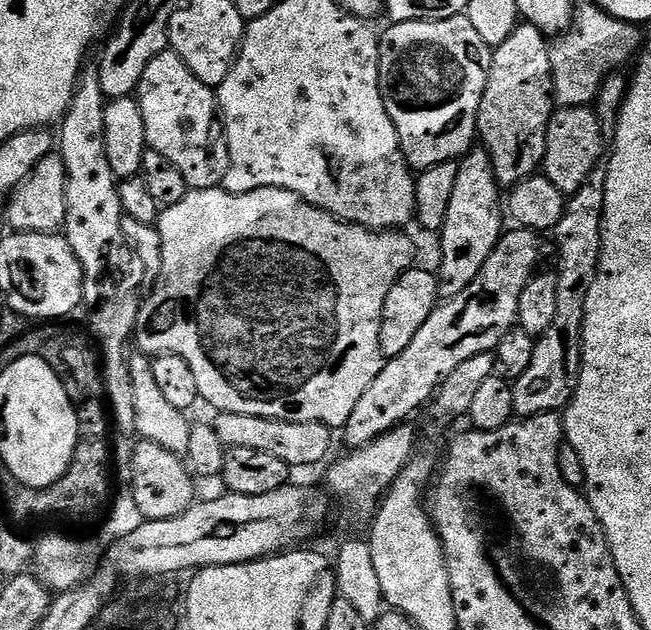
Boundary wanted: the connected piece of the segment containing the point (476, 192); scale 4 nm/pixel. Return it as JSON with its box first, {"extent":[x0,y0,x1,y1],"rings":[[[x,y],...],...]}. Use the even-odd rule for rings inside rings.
{"extent":[440,147,506,298],"rings":[[[473,147],[471,152],[458,161],[458,178],[454,178],[454,191],[450,197],[450,206],[446,210],[446,222],[440,227],[440,295],[447,298],[462,294],[478,270],[486,266],[486,258],[500,243],[505,231],[506,212],[502,207],[502,186],[496,181],[494,166],[483,147]],[[501,192],[501,196],[500,196]]]}

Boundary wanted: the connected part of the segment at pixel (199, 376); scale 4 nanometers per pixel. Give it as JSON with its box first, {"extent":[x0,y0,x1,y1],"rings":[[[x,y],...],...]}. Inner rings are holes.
{"extent":[134,187,417,430],"rings":[[[223,187],[215,188],[197,188],[189,191],[186,198],[182,198],[182,202],[178,202],[178,206],[170,206],[163,209],[158,221],[160,229],[160,245],[162,246],[162,266],[160,267],[159,276],[155,277],[153,286],[150,291],[143,297],[140,305],[140,313],[138,314],[138,322],[134,333],[134,344],[143,355],[149,358],[163,356],[165,352],[174,354],[178,358],[182,358],[186,362],[186,366],[190,366],[194,378],[198,382],[198,390],[200,391],[200,400],[208,403],[212,410],[216,412],[229,412],[230,414],[254,414],[258,418],[274,418],[282,422],[318,422],[333,430],[343,429],[344,424],[350,418],[350,414],[354,414],[354,406],[358,406],[358,398],[362,398],[362,394],[366,394],[366,389],[370,387],[370,382],[374,382],[374,378],[378,378],[380,369],[384,367],[386,358],[380,349],[378,342],[378,334],[382,326],[382,306],[386,306],[386,294],[390,294],[390,286],[394,286],[394,282],[398,282],[398,278],[407,269],[413,267],[417,263],[416,260],[416,244],[405,233],[400,230],[373,230],[371,228],[363,228],[361,224],[348,224],[344,220],[340,220],[336,216],[331,216],[329,212],[323,212],[320,208],[314,207],[310,202],[306,202],[298,194],[294,194],[290,190],[282,190],[281,188],[263,188],[262,190],[254,190],[246,194],[234,194],[233,192],[225,192]]]}

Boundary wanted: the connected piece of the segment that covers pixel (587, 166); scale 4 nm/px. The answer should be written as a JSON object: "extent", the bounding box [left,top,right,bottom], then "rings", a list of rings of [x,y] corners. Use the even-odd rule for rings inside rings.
{"extent":[542,106,606,197],"rings":[[[560,106],[553,111],[546,134],[546,154],[542,172],[550,182],[554,182],[554,186],[558,186],[558,190],[564,193],[565,197],[573,196],[582,186],[582,182],[590,178],[590,174],[601,163],[605,152],[606,133],[600,127],[600,120],[591,107]]]}

